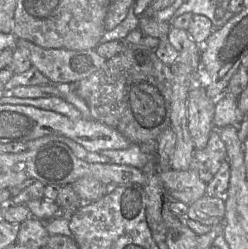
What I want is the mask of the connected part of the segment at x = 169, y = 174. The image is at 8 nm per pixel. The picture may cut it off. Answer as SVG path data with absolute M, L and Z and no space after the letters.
M171 168L159 169L160 180L172 200L181 201L188 206L206 195L206 183L195 170L177 171Z

